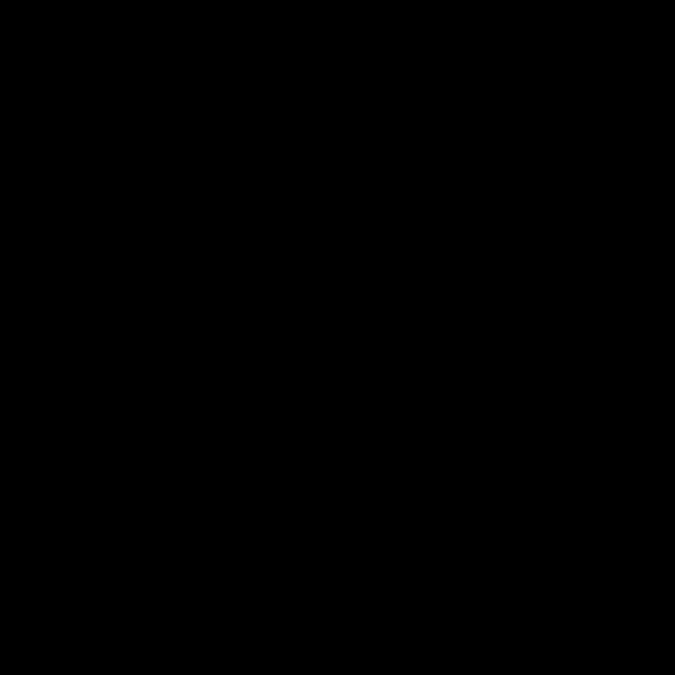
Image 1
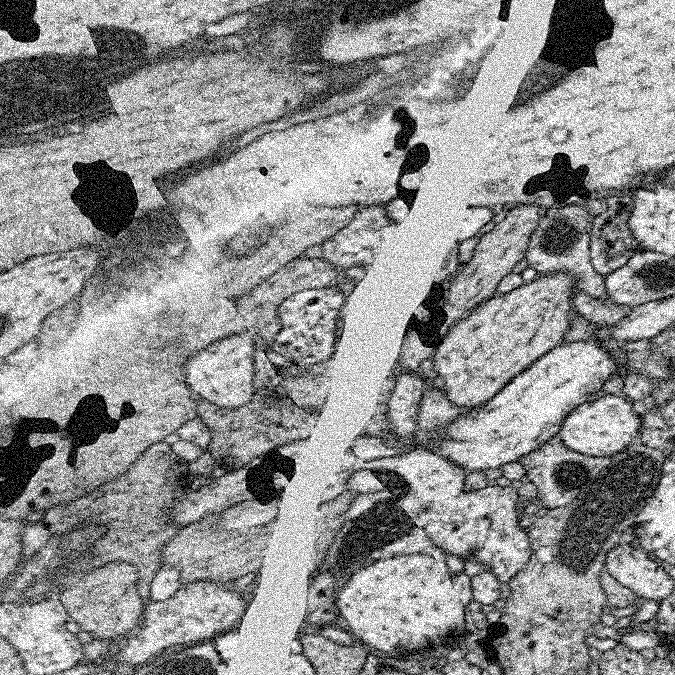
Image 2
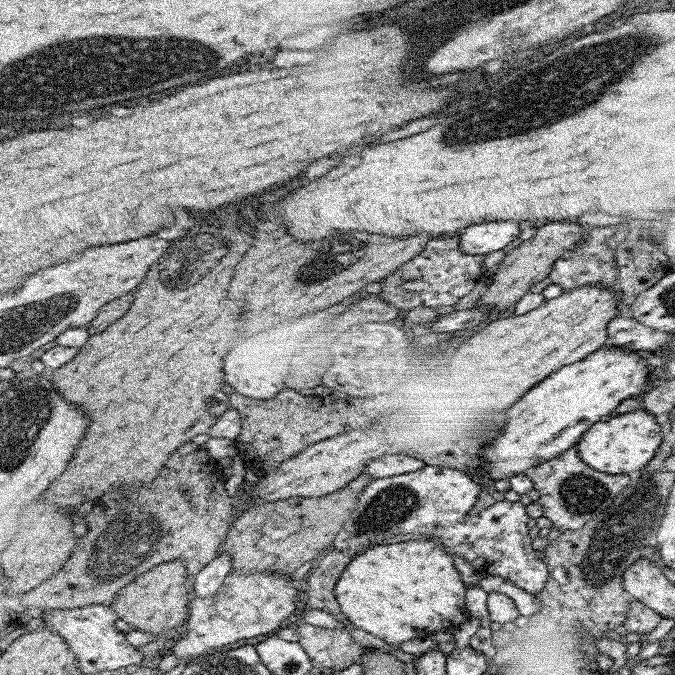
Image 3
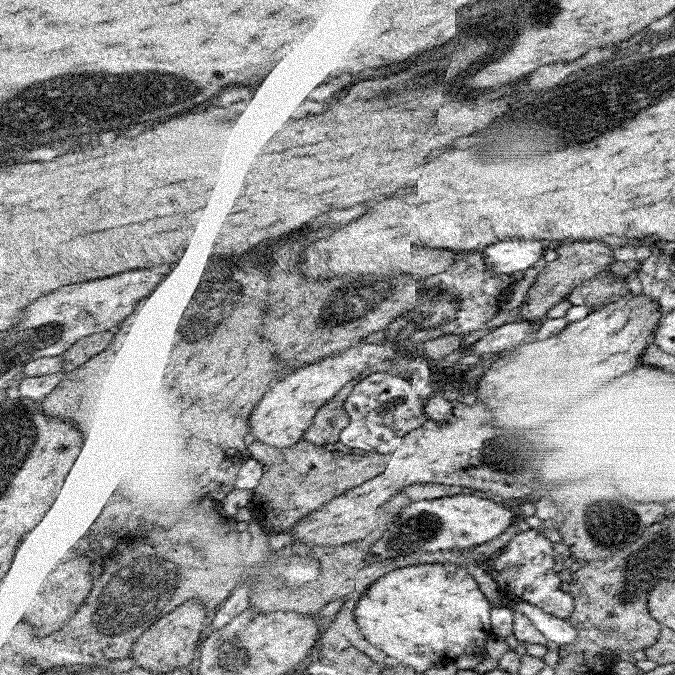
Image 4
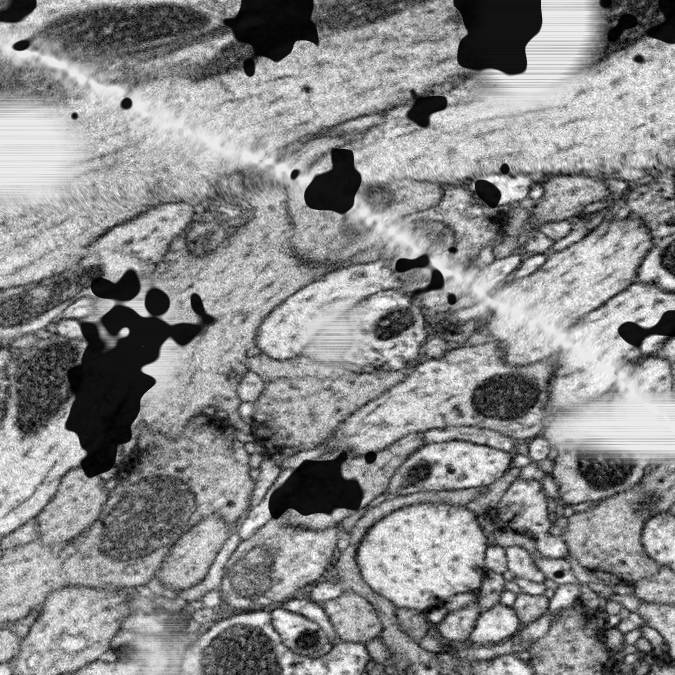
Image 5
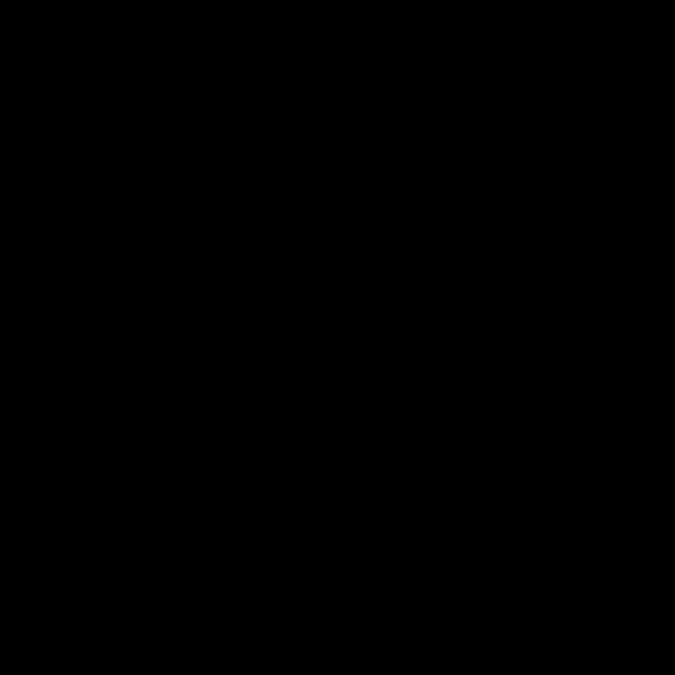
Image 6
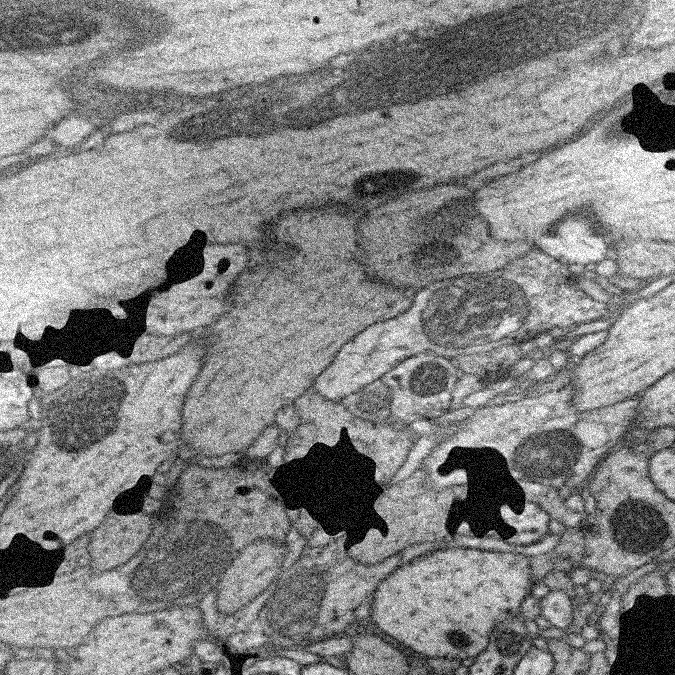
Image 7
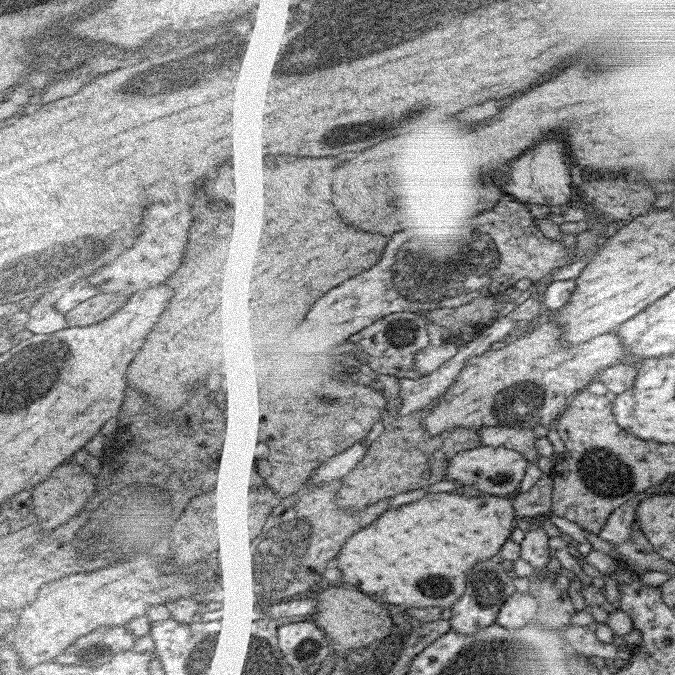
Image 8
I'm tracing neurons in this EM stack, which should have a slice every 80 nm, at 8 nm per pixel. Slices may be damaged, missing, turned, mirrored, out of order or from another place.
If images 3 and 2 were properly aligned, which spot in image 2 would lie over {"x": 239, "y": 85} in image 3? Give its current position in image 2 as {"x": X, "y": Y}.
{"x": 168, "y": 70}

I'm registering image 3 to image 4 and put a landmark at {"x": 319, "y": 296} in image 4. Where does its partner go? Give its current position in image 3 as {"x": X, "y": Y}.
{"x": 310, "y": 247}

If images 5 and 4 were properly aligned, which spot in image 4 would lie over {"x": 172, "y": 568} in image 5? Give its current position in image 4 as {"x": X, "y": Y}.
{"x": 158, "y": 643}

